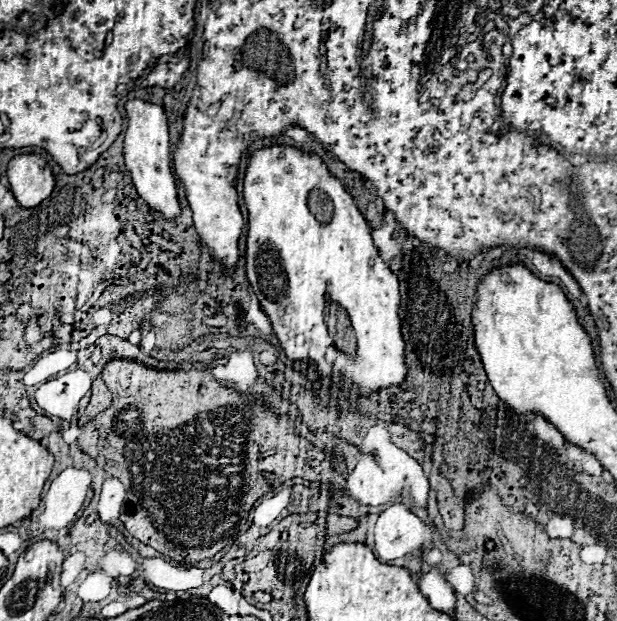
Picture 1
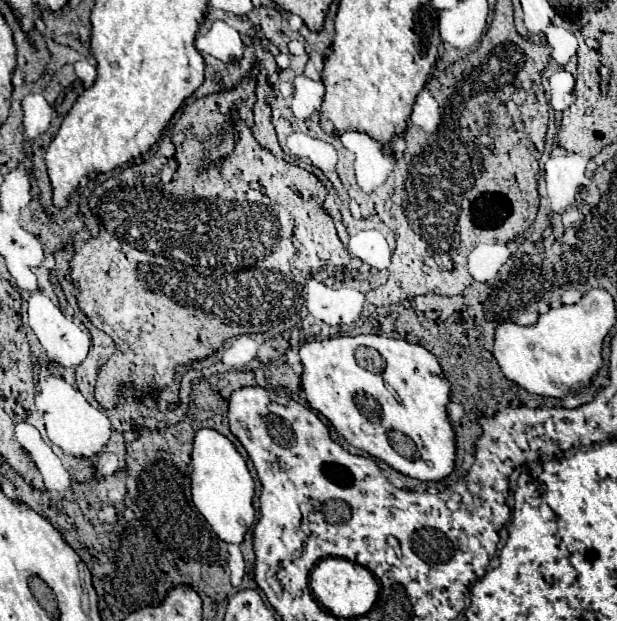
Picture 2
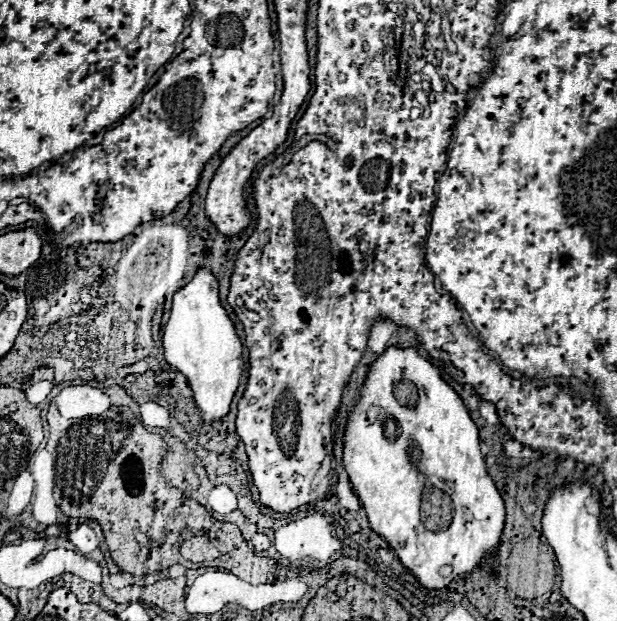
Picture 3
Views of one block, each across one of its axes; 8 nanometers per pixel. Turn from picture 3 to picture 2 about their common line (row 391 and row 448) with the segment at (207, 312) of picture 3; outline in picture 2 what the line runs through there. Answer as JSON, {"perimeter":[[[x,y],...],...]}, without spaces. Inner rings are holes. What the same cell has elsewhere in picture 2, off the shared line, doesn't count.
{"perimeter":[[[200,428],[194,436],[190,466],[190,488],[196,510],[206,518],[220,540],[240,544],[254,522],[254,480],[248,472],[244,458],[226,436],[210,428]]]}

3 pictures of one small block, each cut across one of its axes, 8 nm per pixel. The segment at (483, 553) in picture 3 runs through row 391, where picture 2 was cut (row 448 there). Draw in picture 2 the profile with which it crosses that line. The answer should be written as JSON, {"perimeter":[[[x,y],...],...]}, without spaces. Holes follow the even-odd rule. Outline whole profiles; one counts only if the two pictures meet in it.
{"perimeter":[[[358,334],[304,344],[300,348],[300,360],[304,368],[302,390],[308,404],[312,410],[324,414],[348,444],[390,464],[404,476],[418,480],[442,480],[454,470],[454,430],[446,416],[450,382],[444,378],[436,356],[426,348],[380,334]],[[396,392],[400,394],[398,400]],[[400,402],[430,404],[416,408],[416,412],[408,412]],[[390,428],[410,436],[418,446],[420,458],[402,458],[388,442],[386,434]]]}

